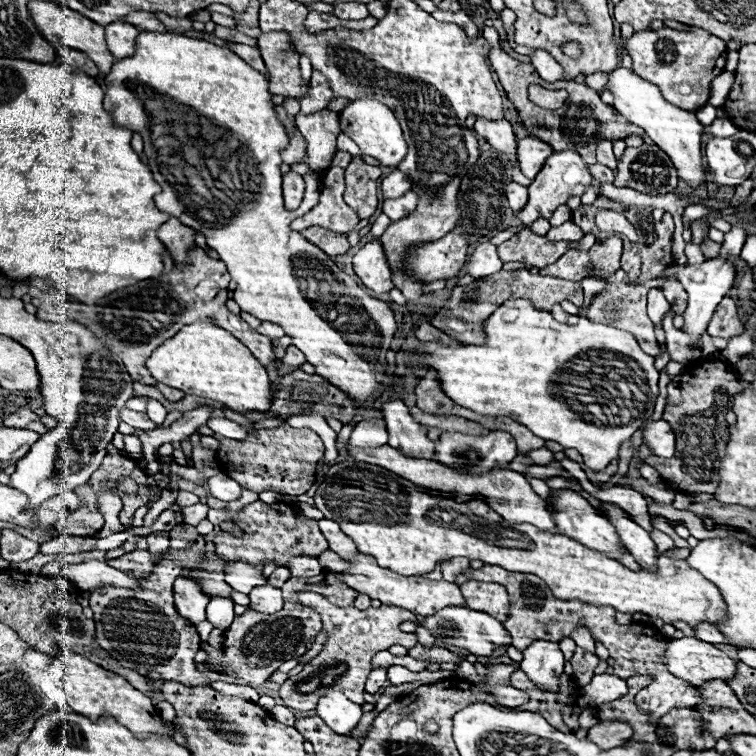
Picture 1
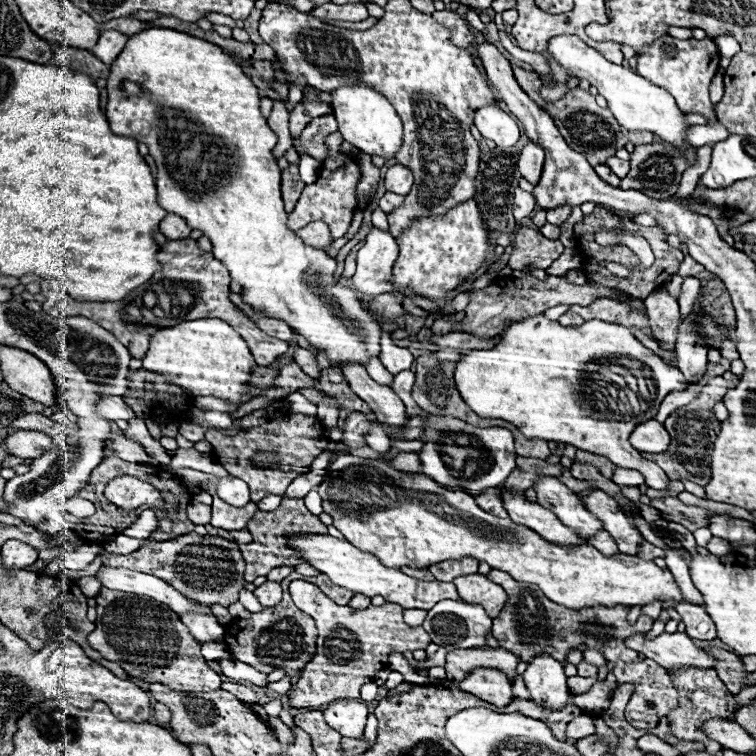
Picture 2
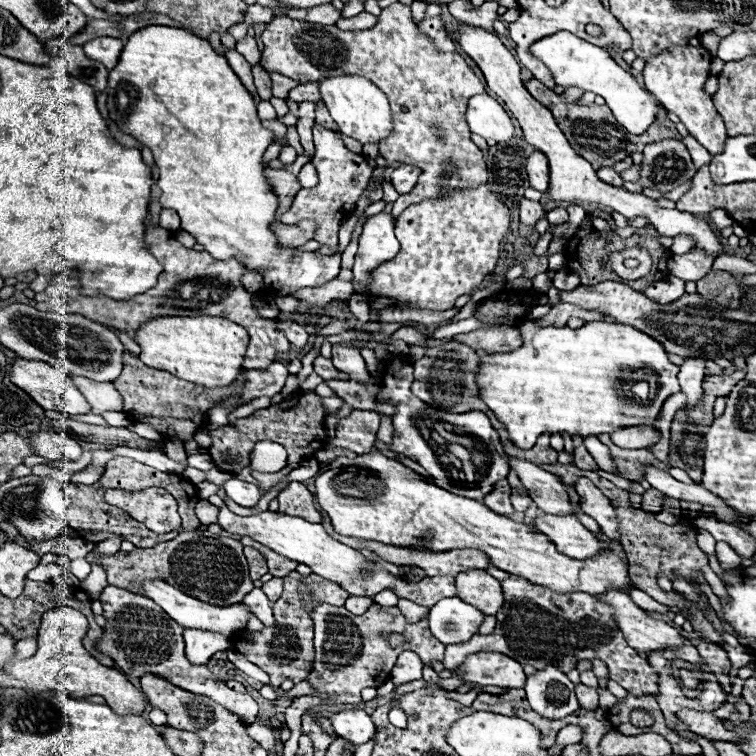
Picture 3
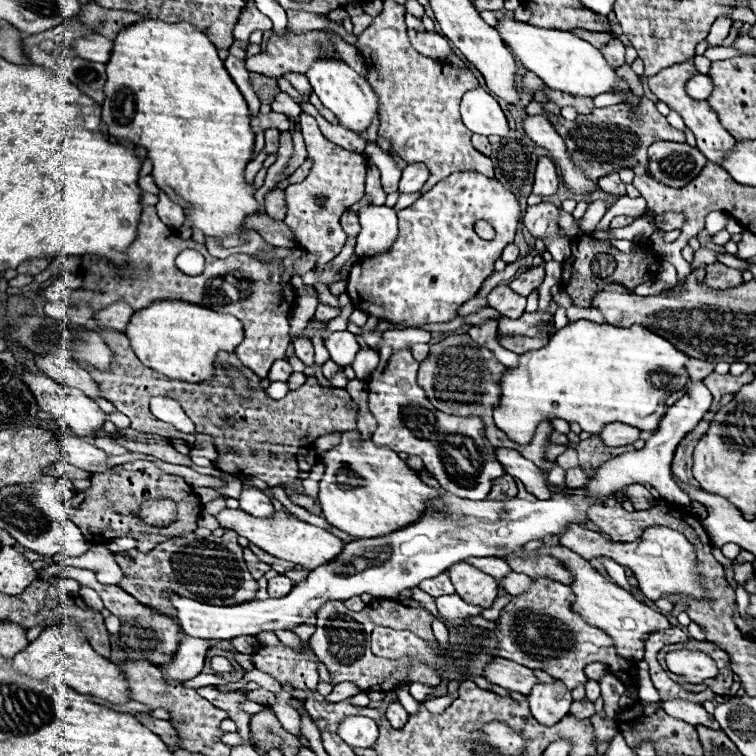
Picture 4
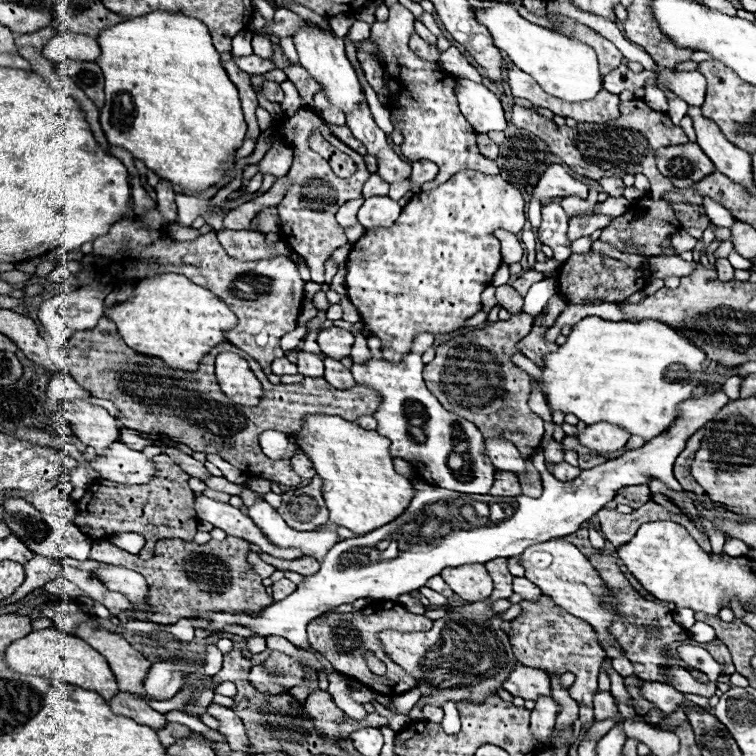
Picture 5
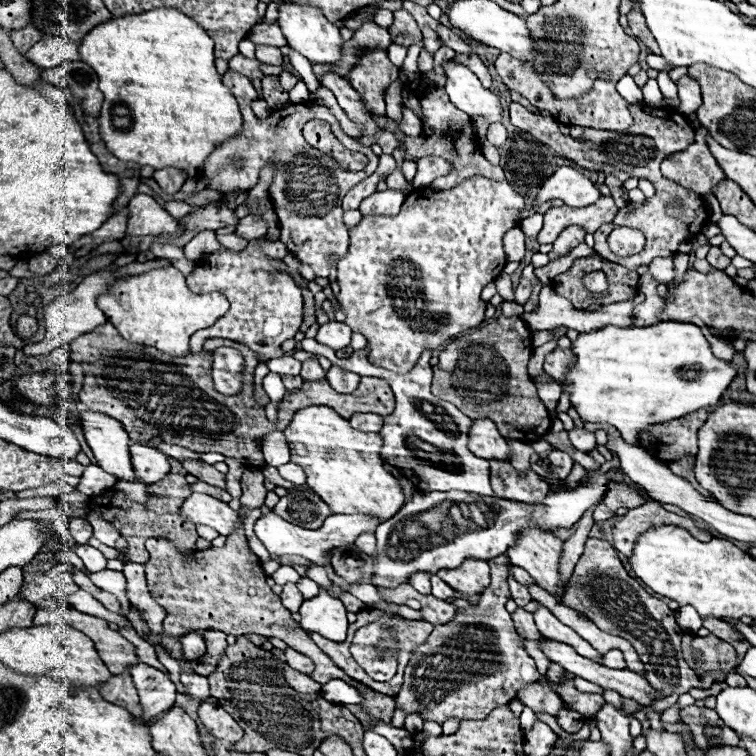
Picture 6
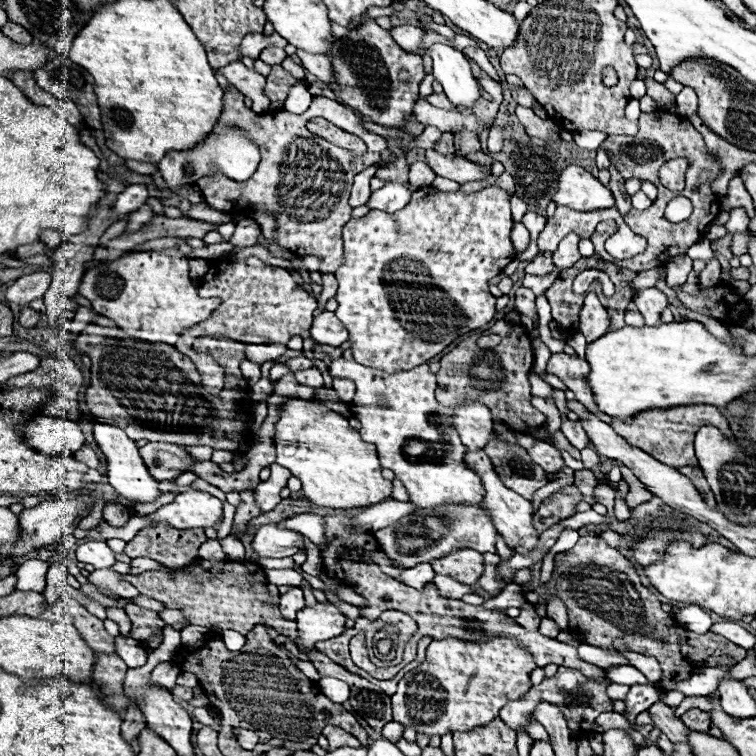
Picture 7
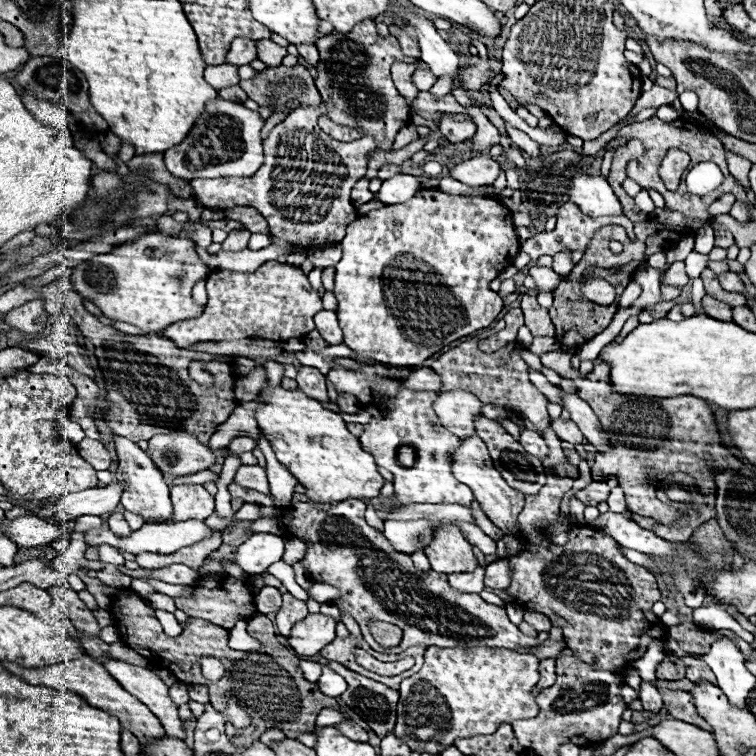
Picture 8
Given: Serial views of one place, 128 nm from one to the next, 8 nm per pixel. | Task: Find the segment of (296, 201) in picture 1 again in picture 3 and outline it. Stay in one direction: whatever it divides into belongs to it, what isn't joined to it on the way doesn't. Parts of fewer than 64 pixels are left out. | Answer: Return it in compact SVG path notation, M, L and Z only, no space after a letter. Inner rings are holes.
M318 100L316 102L316 122L328 130L336 130L336 122L332 120L332 116L328 114L328 108L324 108L324 102ZM304 151L302 155L298 156L298 160L290 166L284 166L282 170L272 170L272 168L264 168L264 176L272 188L272 192L276 194L278 198L278 210L276 210L276 216L282 216L290 206L292 206L292 200L296 196L296 192L302 188L298 182L296 182L296 176L300 172L300 168L309 162L312 156L306 154Z

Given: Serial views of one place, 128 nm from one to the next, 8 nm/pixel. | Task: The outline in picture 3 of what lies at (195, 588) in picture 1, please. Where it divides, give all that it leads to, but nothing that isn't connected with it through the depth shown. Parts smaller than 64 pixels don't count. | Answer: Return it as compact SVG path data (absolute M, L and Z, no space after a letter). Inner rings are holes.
M184 630L186 656L190 664L208 664L208 660L222 650L228 650L232 642L226 636L206 630Z

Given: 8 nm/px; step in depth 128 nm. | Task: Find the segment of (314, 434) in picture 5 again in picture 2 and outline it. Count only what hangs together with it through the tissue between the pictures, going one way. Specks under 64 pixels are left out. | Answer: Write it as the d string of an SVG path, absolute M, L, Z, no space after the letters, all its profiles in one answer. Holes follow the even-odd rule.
M340 454L334 458L334 462L328 466L328 474L318 486L318 492L322 496L324 512L334 518L334 526L346 536L350 544L356 548L370 552L380 558L380 562L388 568L428 568L436 562L444 560L458 560L464 556L472 556L480 562L488 562L496 570L508 572L514 580L536 584L552 602L562 604L566 608L588 608L588 606L638 606L638 604L650 604L654 600L674 600L676 604L684 602L672 574L668 570L660 570L650 560L640 560L634 556L604 556L590 544L582 544L578 548L560 548L548 540L544 540L534 530L512 522L510 518L500 520L498 516L492 516L484 512L474 496L466 492L452 492L438 482L430 480L424 474L408 474L392 468L384 460L374 458L358 458L350 454ZM438 508L448 508L450 516L440 516Z

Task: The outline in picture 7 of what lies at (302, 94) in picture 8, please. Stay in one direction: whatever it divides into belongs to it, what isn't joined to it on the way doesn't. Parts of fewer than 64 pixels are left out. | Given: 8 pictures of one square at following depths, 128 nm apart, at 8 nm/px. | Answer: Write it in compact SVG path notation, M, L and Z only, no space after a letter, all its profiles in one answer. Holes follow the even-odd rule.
M272 66L272 72L268 74L268 82L266 82L266 88L264 88L264 94L270 98L270 100L278 100L278 102L284 102L290 88L294 84L308 84L306 80L296 80L294 76L290 76L288 72L284 72L282 66Z

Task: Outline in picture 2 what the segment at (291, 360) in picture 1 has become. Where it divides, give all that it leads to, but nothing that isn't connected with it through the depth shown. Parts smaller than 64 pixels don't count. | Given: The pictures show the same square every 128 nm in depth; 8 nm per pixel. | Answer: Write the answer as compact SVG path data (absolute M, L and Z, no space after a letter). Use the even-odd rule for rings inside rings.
M298 348L298 350L294 352L294 362L298 362L300 368L302 368L308 376L312 376L312 378L316 378L316 376L322 372L320 366L318 366L318 362L316 362L316 356L314 356L310 350Z

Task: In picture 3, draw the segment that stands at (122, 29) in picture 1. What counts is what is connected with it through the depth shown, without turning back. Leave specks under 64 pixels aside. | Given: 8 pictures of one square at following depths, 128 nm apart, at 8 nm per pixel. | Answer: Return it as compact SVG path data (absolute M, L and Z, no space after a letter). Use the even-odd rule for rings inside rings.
M102 36L102 38L96 38L96 40L90 40L88 44L84 44L84 52L88 58L92 60L98 60L102 62L108 70L116 66L118 62L118 56L122 52L122 40L118 38L110 38L110 36Z

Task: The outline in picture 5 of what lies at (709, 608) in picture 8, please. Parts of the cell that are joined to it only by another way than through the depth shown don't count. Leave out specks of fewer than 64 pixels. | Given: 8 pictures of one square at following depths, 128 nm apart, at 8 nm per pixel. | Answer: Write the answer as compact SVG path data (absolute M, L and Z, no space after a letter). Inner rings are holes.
M676 608L676 610L674 610L674 620L676 620L682 628L686 628L686 630L692 628L692 624L696 622L696 620L694 620L694 612L692 612L690 608Z

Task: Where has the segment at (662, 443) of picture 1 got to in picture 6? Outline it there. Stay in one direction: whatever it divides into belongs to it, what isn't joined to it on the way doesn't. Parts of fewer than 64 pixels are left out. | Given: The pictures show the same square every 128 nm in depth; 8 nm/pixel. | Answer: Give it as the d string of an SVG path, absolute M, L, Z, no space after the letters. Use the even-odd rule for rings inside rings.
M572 428L568 430L568 436L570 436L570 442L576 450L580 452L592 452L596 450L596 436L594 432L588 432L584 428Z

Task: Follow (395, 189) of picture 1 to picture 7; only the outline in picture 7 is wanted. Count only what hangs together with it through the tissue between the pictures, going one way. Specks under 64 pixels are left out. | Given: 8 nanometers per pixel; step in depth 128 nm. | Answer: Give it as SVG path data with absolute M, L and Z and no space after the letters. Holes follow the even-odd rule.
M426 150L426 162L428 166L434 170L436 176L444 176L448 180L454 180L458 184L466 184L466 182L476 182L482 180L484 176L488 176L490 172L484 170L480 164L470 162L462 156L442 156L434 150Z

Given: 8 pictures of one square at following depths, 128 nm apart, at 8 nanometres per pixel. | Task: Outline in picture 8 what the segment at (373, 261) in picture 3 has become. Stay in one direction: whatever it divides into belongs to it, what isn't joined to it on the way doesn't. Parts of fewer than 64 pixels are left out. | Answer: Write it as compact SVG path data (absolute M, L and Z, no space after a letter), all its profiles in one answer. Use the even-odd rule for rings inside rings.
M398 174L394 178L388 178L382 182L380 192L376 194L376 200L384 202L384 204L398 204L398 202L406 202L412 196L416 196L416 192L420 190L420 182L416 176L412 174Z

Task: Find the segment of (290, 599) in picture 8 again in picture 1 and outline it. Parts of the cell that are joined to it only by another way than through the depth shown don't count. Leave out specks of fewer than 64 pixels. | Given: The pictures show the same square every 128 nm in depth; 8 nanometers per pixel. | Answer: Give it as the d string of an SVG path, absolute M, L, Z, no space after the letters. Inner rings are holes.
M270 584L256 586L250 594L250 608L262 614L274 614L282 610L282 592Z

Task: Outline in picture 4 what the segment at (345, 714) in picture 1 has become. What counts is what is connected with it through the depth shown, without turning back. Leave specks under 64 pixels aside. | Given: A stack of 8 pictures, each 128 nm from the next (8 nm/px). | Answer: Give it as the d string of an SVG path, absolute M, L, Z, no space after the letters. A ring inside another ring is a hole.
M348 716L342 720L338 734L352 748L372 748L380 732L374 720L366 716Z

